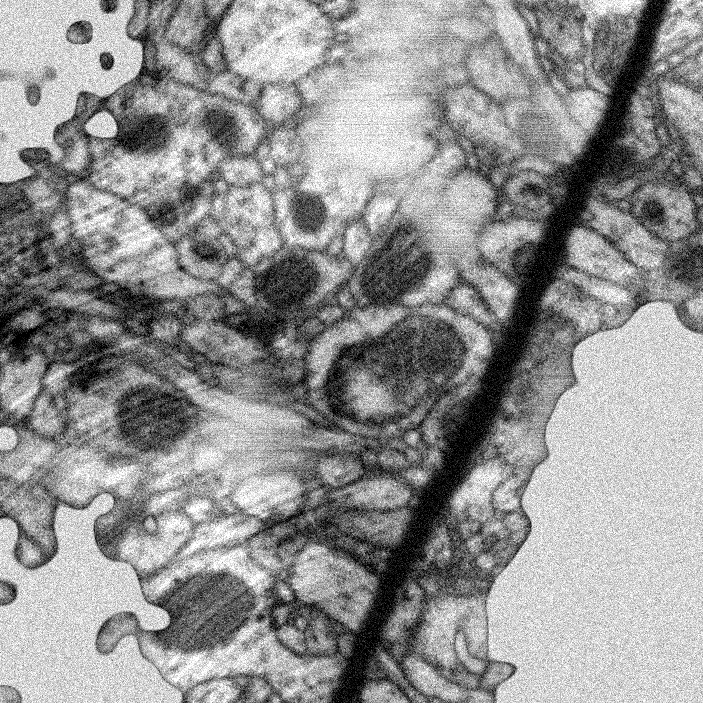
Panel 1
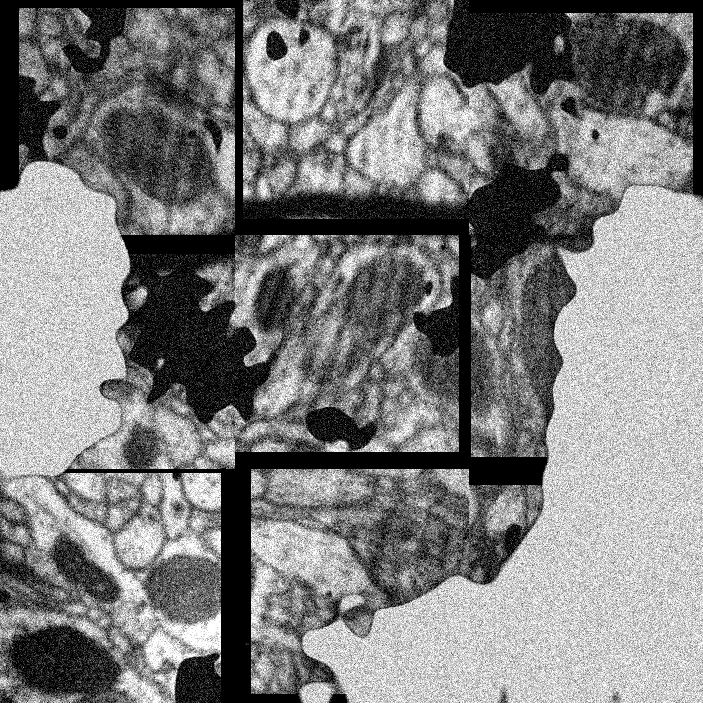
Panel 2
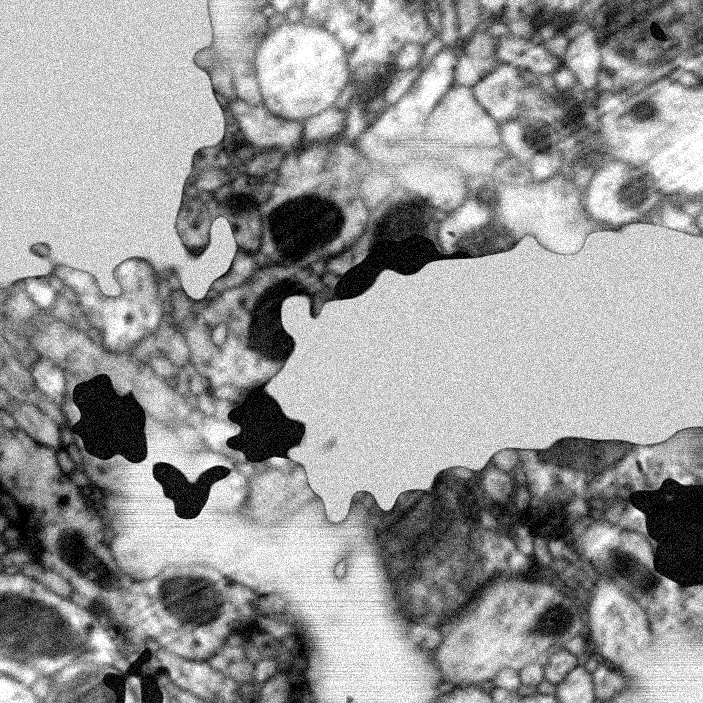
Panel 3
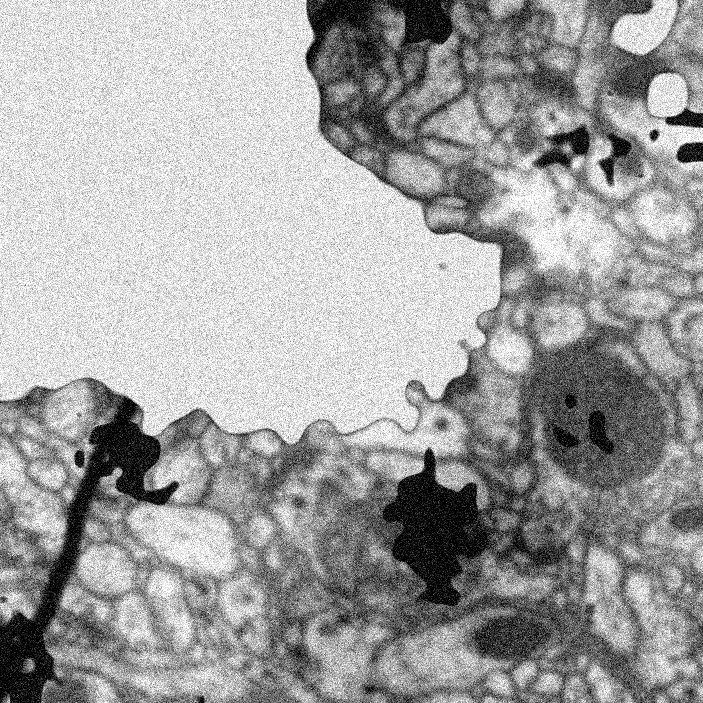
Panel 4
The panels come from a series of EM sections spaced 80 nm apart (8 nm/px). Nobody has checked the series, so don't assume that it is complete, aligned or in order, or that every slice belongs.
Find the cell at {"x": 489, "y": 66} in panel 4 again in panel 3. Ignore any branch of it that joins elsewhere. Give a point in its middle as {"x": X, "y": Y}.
{"x": 468, "y": 72}

